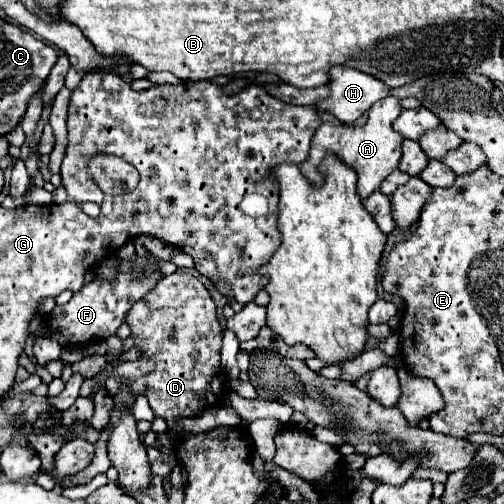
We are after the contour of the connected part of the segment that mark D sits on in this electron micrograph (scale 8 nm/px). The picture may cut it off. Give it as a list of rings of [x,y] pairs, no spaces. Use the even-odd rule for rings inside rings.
[[[187,272],[163,276],[161,282],[129,310],[127,324],[131,326],[135,346],[141,348],[145,358],[121,362],[115,368],[105,384],[111,394],[121,382],[129,384],[135,396],[139,392],[147,394],[151,410],[155,416],[165,418],[169,428],[175,428],[175,420],[181,416],[201,414],[207,396],[215,396],[215,392],[217,396],[223,396],[219,364],[223,332],[217,322],[211,294],[199,278]]]

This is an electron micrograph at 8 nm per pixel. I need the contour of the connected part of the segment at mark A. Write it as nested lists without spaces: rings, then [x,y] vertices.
[[[387,96],[383,98],[381,102],[375,102],[373,104],[373,110],[369,112],[367,116],[367,122],[361,126],[361,124],[343,124],[343,126],[337,126],[337,124],[331,124],[331,122],[325,122],[317,128],[313,140],[311,140],[311,154],[309,154],[309,160],[305,160],[301,164],[301,172],[313,180],[313,184],[319,184],[321,182],[321,174],[317,172],[317,166],[321,162],[321,158],[331,150],[333,154],[341,156],[341,160],[345,160],[345,164],[349,164],[351,168],[355,168],[357,176],[359,176],[359,182],[357,182],[357,194],[361,198],[367,198],[371,192],[375,192],[381,182],[399,166],[399,160],[401,160],[401,142],[403,142],[403,136],[399,132],[393,130],[393,122],[399,118],[399,114],[403,112],[403,106],[399,102],[399,98],[395,96]]]

